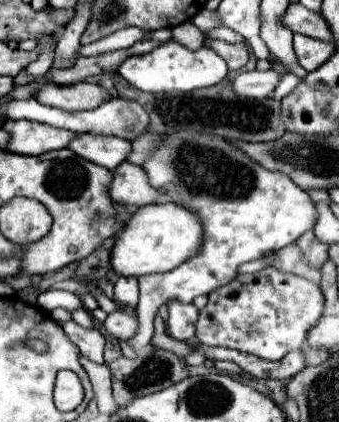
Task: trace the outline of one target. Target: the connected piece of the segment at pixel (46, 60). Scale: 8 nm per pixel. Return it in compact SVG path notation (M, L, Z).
M54 42L50 48L46 48L34 64L30 64L30 66L26 68L26 74L28 74L28 76L38 78L38 76L44 76L44 74L48 72L48 68L52 66L52 60L54 60L54 46L56 46L56 42Z

